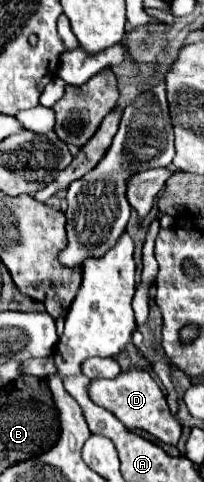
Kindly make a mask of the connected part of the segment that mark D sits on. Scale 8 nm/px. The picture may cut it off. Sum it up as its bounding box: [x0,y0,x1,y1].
[88,369,182,445]

